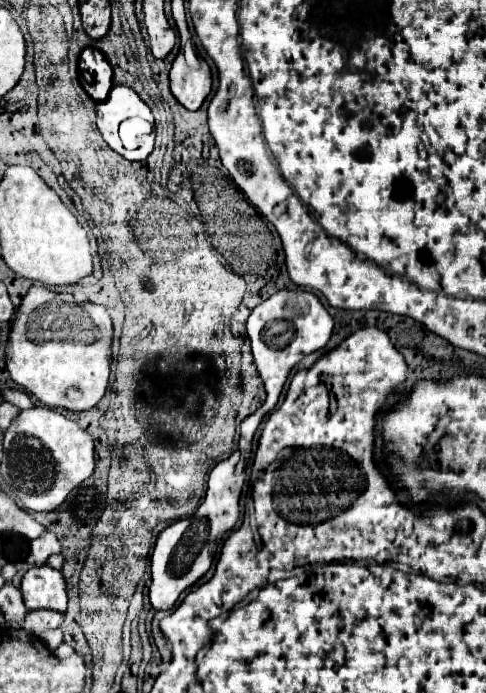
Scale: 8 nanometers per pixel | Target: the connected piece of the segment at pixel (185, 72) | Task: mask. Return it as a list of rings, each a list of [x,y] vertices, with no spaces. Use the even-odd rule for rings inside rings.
[[[180,52],[170,70],[170,88],[184,108],[198,110],[212,90],[210,66],[202,60],[198,70],[190,70],[184,62],[184,54]]]

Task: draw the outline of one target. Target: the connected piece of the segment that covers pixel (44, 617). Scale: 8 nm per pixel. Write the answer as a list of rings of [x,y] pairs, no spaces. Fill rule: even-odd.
[[[28,612],[24,620],[24,630],[32,636],[40,636],[44,630],[58,628],[64,616],[60,612]]]

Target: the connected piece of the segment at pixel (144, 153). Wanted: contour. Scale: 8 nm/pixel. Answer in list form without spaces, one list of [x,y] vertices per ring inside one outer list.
[[[114,86],[104,102],[96,104],[98,114],[98,130],[102,132],[108,146],[124,156],[126,160],[146,160],[154,148],[154,144],[148,140],[140,150],[126,150],[118,138],[118,124],[130,116],[140,116],[148,122],[154,122],[154,116],[150,108],[140,100],[140,96],[128,88],[128,86]]]

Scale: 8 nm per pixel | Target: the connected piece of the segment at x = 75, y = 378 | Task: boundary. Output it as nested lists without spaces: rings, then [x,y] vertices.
[[[32,286],[22,298],[22,304],[16,308],[12,320],[12,332],[6,346],[6,368],[12,380],[36,400],[52,408],[66,408],[74,412],[94,408],[106,388],[112,362],[112,320],[104,306],[82,302],[78,304],[72,294],[56,294],[44,286]]]

